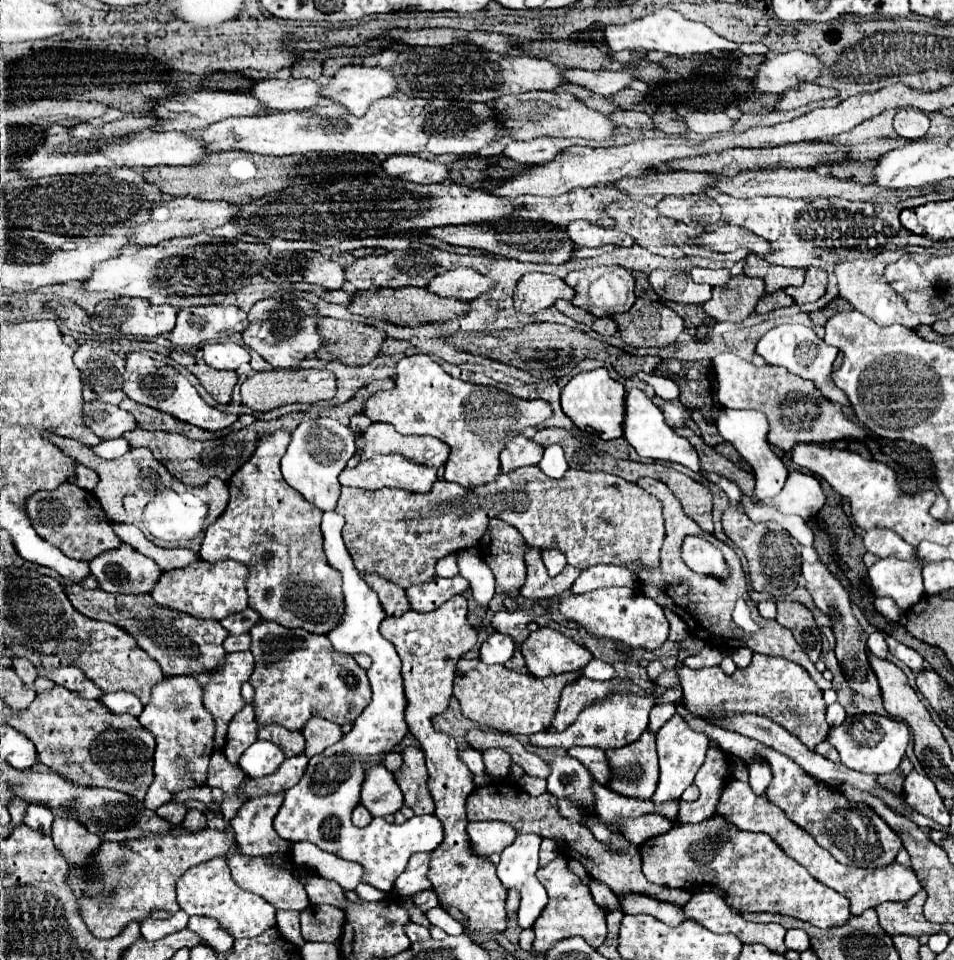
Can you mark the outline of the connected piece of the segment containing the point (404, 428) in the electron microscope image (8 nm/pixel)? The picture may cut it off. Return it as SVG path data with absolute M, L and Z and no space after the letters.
M422 353L400 359L396 371L396 387L370 395L362 413L372 421L392 423L402 435L432 435L444 441L450 447L444 479L466 489L494 481L500 475L500 451L526 427L552 417L552 407L544 399L520 399L496 387L456 379Z

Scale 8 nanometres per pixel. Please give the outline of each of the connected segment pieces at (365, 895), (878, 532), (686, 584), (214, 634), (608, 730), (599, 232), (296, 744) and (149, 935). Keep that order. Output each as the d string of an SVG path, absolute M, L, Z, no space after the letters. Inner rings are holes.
M328 511L322 517L322 533L324 533L324 551L328 557L328 563L336 567L342 577L342 595L344 595L344 615L332 631L326 633L330 639L332 647L336 651L344 649L354 649L358 653L366 653L372 659L372 665L368 669L368 679L372 685L372 701L366 707L366 711L354 721L354 727L348 735L344 735L338 743L332 747L324 749L320 755L314 755L308 761L308 767L294 789L288 789L284 793L284 803L280 811L274 817L274 829L276 833L286 839L286 841L310 841L318 845L322 851L334 853L346 861L356 861L366 869L364 883L360 883L356 888L356 893L362 901L380 901L386 899L388 895L396 895L392 891L392 881L396 875L400 875L408 859L418 853L418 851L434 851L444 837L442 823L434 815L414 815L412 819L404 821L402 825L396 823L386 823L384 819L374 819L368 827L354 827L350 821L352 807L358 803L358 793L360 793L360 783L364 781L364 767L362 759L366 755L372 755L372 759L384 759L384 755L402 741L402 737L408 731L408 725L404 721L404 689L402 689L402 675L400 675L400 657L390 641L386 641L378 625L384 619L384 609L380 607L380 601L376 599L376 593L356 575L354 563L348 555L348 549L344 547L342 541L342 527L344 527L344 517L338 515L336 511ZM334 793L334 813L328 803L326 807L326 797Z
M872 529L864 535L864 545L870 553L878 557L898 557L898 559L912 559L916 549L908 545L900 535L890 529Z
M642 477L636 481L644 491L656 495L662 505L664 505L664 519L666 519L666 539L664 539L664 545L662 545L662 561L660 561L660 571L638 571L638 577L640 577L640 591L648 597L652 597L658 605L662 607L668 607L672 613L676 613L678 617L682 617L688 625L688 631L694 635L694 637L700 637L708 643L710 639L710 645L716 645L716 647L722 647L726 651L734 649L736 643L742 645L742 647L748 647L752 649L754 653L764 653L764 655L780 655L780 657L786 657L788 661L794 661L798 663L800 667L804 667L810 677L814 679L814 683L826 691L832 687L830 681L826 681L822 677L820 671L816 671L814 663L808 659L808 655L804 653L804 649L796 643L792 631L788 631L786 627L782 627L776 619L764 619L758 609L756 609L756 603L750 601L748 595L744 595L744 589L746 589L746 575L742 571L742 565L740 565L740 559L738 555L734 553L734 549L730 549L726 543L722 543L720 539L716 539L712 533L706 533L702 531L680 507L676 495L670 491L668 485L652 479L652 477ZM688 535L696 535L696 537L704 537L706 541L710 541L712 545L716 545L726 563L730 565L732 573L726 581L720 581L716 577L710 577L710 575L700 575L700 573L694 573L692 569L688 569L688 565L682 561L682 555L680 555L680 547L682 547L682 541L688 537ZM702 631L706 631L710 637L702 637Z
M32 565L32 567L36 571L42 571L42 573L54 577L56 581L60 581L70 603L82 615L86 615L90 619L108 621L108 623L128 631L134 637L136 645L160 663L164 675L212 673L224 665L226 651L224 651L222 643L228 637L228 633L224 631L224 627L220 627L218 621L196 619L196 617L190 617L188 613L180 613L176 609L158 605L158 603L154 603L154 599L148 593L146 595L132 595L132 593L124 595L124 593L106 593L102 589L84 589L82 585L78 585L70 579L64 579L62 575L58 575L56 571L52 571L48 567L36 567L36 565Z
M664 691L660 697L650 697L650 695L632 695L632 693L614 693L604 701L598 701L594 705L588 705L578 719L564 731L546 731L542 735L532 735L530 743L536 747L562 747L570 749L576 745L582 747L598 747L598 749L616 749L624 747L632 741L636 741L646 729L648 729L648 713L656 703L664 701L678 701L682 699L682 691Z
M572 221L566 231L568 231L570 239L580 247L598 247L598 245L606 245L606 243L630 247L634 243L634 239L622 231L604 229L600 225L588 223L588 221Z
M278 723L258 725L258 739L268 739L280 745L286 751L286 757L298 755L304 751L304 735L300 731L288 731Z
M178 911L168 919L145 919L140 923L140 931L146 941L160 941L164 935L170 935L170 933L184 929L186 923L188 923L188 915Z

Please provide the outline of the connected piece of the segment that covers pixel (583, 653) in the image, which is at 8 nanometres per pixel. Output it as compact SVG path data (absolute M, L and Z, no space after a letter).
M540 627L538 631L532 631L528 639L520 645L520 651L526 659L528 671L534 677L578 671L588 661L592 661L592 653L584 645L550 627Z

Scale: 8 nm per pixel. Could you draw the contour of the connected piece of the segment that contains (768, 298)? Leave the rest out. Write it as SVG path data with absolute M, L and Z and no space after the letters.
M776 291L776 293L766 293L760 297L758 305L756 305L756 313L770 313L772 309L778 307L788 307L792 305L794 299L790 295L786 295L784 291Z

